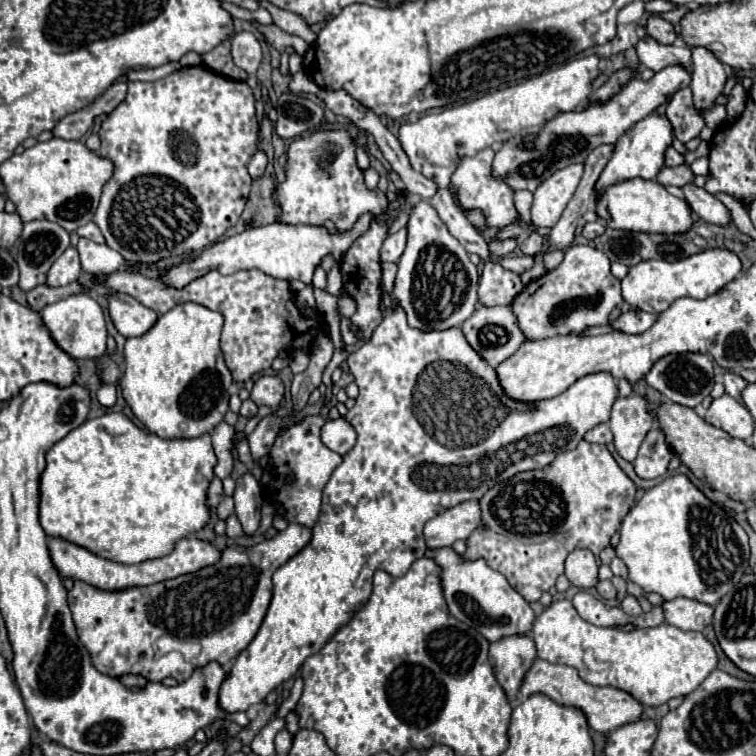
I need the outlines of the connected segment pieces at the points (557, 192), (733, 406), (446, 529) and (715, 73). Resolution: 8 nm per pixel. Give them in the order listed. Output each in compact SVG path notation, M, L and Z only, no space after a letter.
M580 163L568 165L538 185L538 189L534 191L532 207L530 207L536 227L556 225L556 221L560 219L562 211L566 209L568 201L572 199L580 183L582 169L584 165Z
M722 395L712 401L710 409L706 411L706 423L726 431L728 435L748 441L754 433L754 419L750 411L730 395Z
M466 501L430 519L424 525L424 539L428 549L450 547L458 539L468 539L468 535L478 525L480 525L480 505L478 501Z
M704 47L692 49L692 95L696 111L708 111L716 105L716 97L726 83L724 65Z

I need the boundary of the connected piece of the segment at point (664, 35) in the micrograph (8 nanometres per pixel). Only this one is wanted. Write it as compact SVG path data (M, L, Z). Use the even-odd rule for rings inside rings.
M650 15L648 19L646 19L646 23L644 23L644 29L646 29L646 35L648 37L652 37L652 39L656 39L656 41L660 41L660 43L674 43L676 41L676 37L678 37L678 33L676 33L676 29L668 23L668 21L664 21L664 19L660 19L658 15Z

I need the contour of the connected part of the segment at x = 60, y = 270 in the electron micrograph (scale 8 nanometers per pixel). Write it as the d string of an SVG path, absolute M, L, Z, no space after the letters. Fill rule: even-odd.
M68 247L52 265L52 269L48 271L48 281L46 285L50 287L60 287L60 285L68 285L72 281L78 279L82 267L80 267L80 257L78 257L78 249L76 247Z

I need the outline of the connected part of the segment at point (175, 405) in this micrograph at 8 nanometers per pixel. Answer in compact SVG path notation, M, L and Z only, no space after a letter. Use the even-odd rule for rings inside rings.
M184 303L160 315L148 333L126 341L126 371L120 381L122 395L150 433L166 439L200 437L224 419L232 375L220 351L222 321L222 315L216 311L198 303Z

